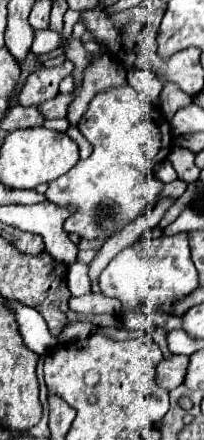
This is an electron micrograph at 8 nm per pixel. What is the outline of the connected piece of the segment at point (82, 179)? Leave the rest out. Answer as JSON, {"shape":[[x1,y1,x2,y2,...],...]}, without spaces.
{"shape":[[112,87,112,89,96,93,86,113,82,115,78,129,90,141,94,151,86,161,78,161,68,173,54,179,46,191,46,197,52,203,72,205,76,209,72,219,64,223,66,233,76,233,82,239,110,237,116,231,120,231,124,225,128,225,130,221,144,215,156,203,164,185,160,181,150,179,150,173,162,159,170,155,172,135,168,135,168,123,152,121,150,103,144,101,136,89,130,89,130,87]]}

